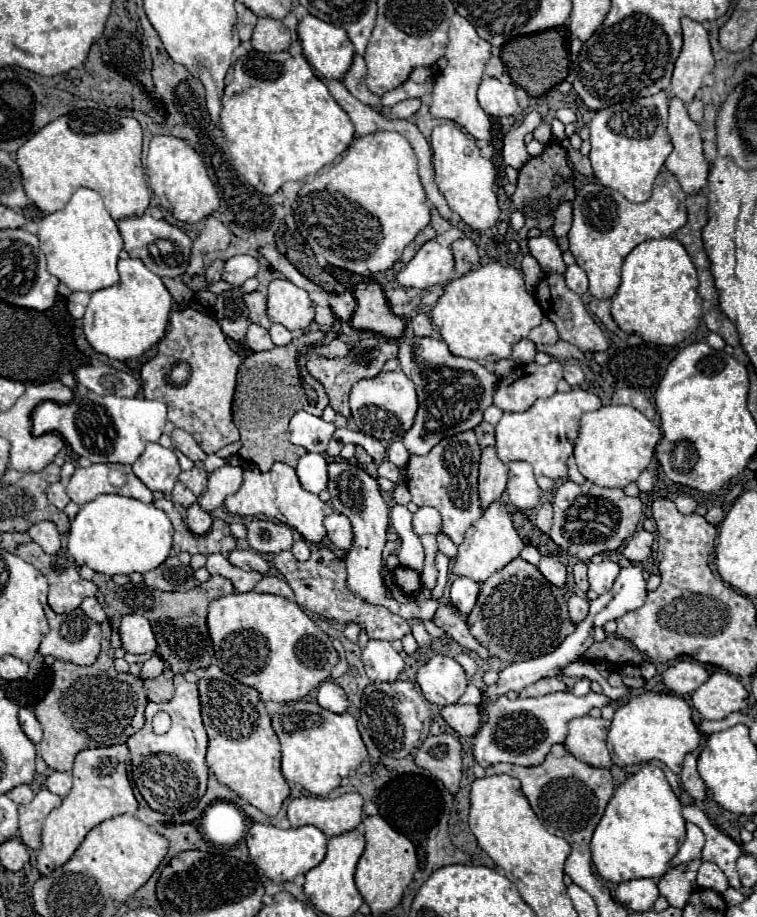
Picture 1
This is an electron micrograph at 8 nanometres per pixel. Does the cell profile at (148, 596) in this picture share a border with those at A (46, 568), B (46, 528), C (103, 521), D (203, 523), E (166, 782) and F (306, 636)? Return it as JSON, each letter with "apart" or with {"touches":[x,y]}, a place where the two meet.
{"A":{"touches":[95,586]},"B":"apart","C":{"touches":[103,573]},"D":"apart","E":{"touches":[158,702]},"F":{"touches":[206,623]}}

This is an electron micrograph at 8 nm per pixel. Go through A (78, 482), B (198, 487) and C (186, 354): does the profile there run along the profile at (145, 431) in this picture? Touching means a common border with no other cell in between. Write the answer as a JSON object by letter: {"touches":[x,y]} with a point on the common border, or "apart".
{"A":{"touches":[112,462]},"B":"apart","C":{"touches":[160,401]}}

